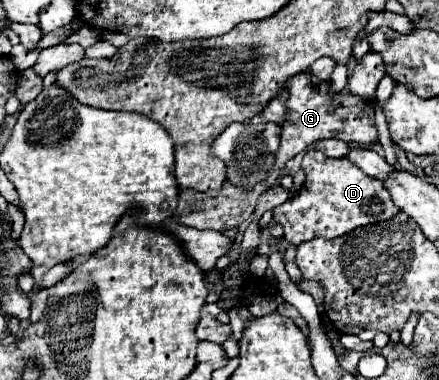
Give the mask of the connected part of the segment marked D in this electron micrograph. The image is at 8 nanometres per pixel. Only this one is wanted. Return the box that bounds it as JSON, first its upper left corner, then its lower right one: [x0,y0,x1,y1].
[274,149,400,245]

